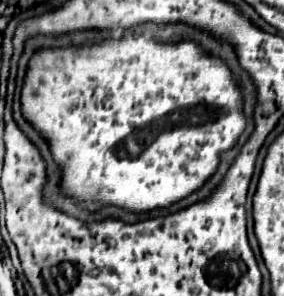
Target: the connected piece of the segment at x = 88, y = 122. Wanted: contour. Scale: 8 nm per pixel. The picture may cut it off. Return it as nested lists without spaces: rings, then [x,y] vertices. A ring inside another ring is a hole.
[[[124,34],[120,38],[106,38],[100,42],[90,42],[82,46],[70,46],[70,48],[40,48],[32,54],[32,60],[28,62],[24,86],[22,86],[22,116],[26,122],[32,124],[32,128],[48,142],[50,154],[54,162],[60,168],[60,192],[66,198],[72,198],[80,204],[82,210],[98,212],[106,206],[116,206],[122,210],[128,210],[132,214],[144,214],[156,208],[168,208],[192,192],[200,190],[218,170],[222,152],[234,148],[246,128],[244,120],[244,90],[240,82],[234,78],[234,72],[230,66],[218,58],[210,56],[206,50],[202,50],[192,40],[180,40],[176,44],[166,44],[162,40],[156,40],[154,36],[144,34]]]

